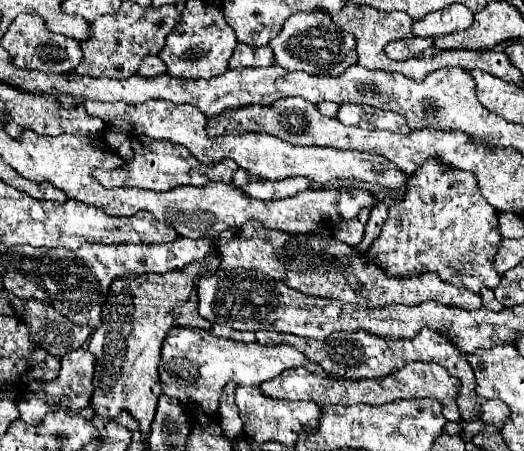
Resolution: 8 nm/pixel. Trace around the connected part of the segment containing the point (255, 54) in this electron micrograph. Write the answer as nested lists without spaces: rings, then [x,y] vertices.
[[[237,44],[229,68],[239,68],[239,66],[271,66],[273,64],[273,54],[269,46],[263,48],[251,48],[247,44]]]

